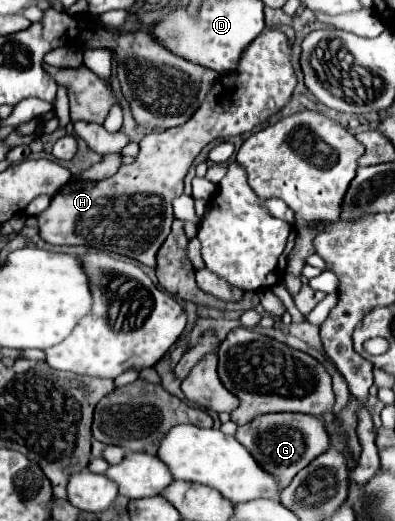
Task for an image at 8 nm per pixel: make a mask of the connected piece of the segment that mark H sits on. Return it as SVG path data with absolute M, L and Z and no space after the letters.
M269 29L267 33L261 33L257 39L253 39L247 49L243 51L237 69L223 73L213 83L207 99L201 103L201 107L193 113L193 117L179 127L161 131L161 133L149 133L139 143L139 155L131 165L121 165L119 171L103 181L83 181L83 179L71 179L67 185L63 185L51 199L51 205L37 215L39 221L39 233L41 239L51 245L83 245L93 247L109 253L119 253L125 257L131 257L147 267L155 267L155 255L161 247L161 243L171 233L173 223L173 199L183 193L183 179L193 165L195 157L203 151L205 145L217 139L231 139L235 135L253 131L261 123L265 123L271 115L279 113L293 97L297 85L297 75L291 65L291 43L287 35L279 29Z

